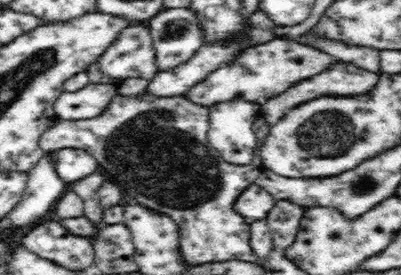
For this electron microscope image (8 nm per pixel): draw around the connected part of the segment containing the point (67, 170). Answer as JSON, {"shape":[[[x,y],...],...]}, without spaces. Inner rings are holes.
{"shape":[[[76,148],[58,150],[56,154],[51,156],[51,160],[56,174],[64,183],[82,180],[98,168],[96,159],[90,153]]]}

